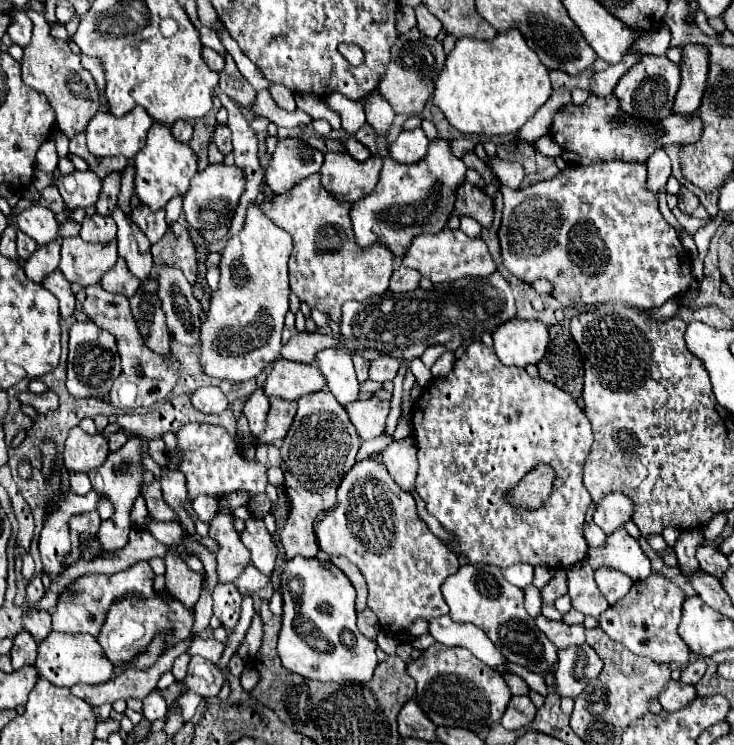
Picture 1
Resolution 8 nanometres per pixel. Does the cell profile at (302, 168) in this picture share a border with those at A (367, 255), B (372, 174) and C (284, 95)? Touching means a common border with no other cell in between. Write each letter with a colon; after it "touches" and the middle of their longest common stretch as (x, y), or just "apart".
A: touches (296, 183)
B: touches (322, 163)
C: apart

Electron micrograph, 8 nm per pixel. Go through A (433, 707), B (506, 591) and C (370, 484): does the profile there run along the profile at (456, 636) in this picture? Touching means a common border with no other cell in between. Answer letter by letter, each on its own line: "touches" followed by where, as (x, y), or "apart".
A: touches (469, 651)
B: touches (482, 630)
C: touches (438, 616)

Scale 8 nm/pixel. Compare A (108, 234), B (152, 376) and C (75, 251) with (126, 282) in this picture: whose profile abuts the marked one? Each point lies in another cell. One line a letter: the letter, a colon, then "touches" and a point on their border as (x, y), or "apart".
A: apart
B: touches (113, 293)
C: touches (108, 269)

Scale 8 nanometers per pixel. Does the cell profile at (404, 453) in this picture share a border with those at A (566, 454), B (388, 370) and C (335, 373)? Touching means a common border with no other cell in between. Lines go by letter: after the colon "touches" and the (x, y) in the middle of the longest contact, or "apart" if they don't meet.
A: touches (416, 458)
B: apart
C: apart

